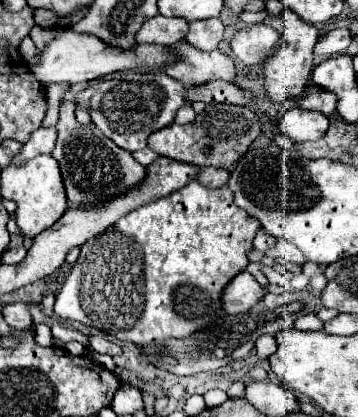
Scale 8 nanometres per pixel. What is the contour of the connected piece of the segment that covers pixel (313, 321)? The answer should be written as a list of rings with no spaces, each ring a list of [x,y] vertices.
[[[310,313],[310,315],[302,315],[294,321],[294,329],[302,329],[302,331],[320,331],[322,329],[322,321]]]

